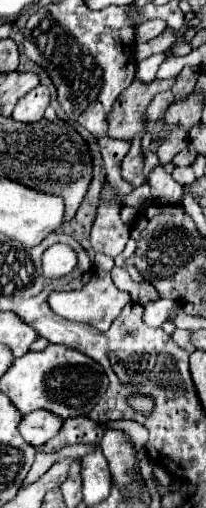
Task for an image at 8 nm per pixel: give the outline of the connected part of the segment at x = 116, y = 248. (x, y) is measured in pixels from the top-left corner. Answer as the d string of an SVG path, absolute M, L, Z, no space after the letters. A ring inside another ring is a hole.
M103 202L97 210L97 218L91 228L91 248L95 252L103 252L103 254L115 258L117 254L121 254L127 240L129 240L129 228L119 218L119 204Z

